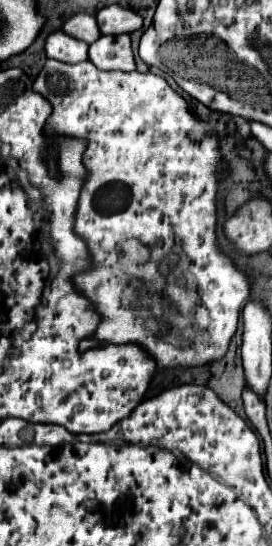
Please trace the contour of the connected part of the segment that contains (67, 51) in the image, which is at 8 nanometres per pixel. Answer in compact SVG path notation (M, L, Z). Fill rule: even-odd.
M63 31L51 33L47 37L47 43L45 43L47 57L55 59L55 61L61 61L61 63L81 63L81 61L87 61L89 59L87 49L89 49L89 45L85 41L69 37Z

